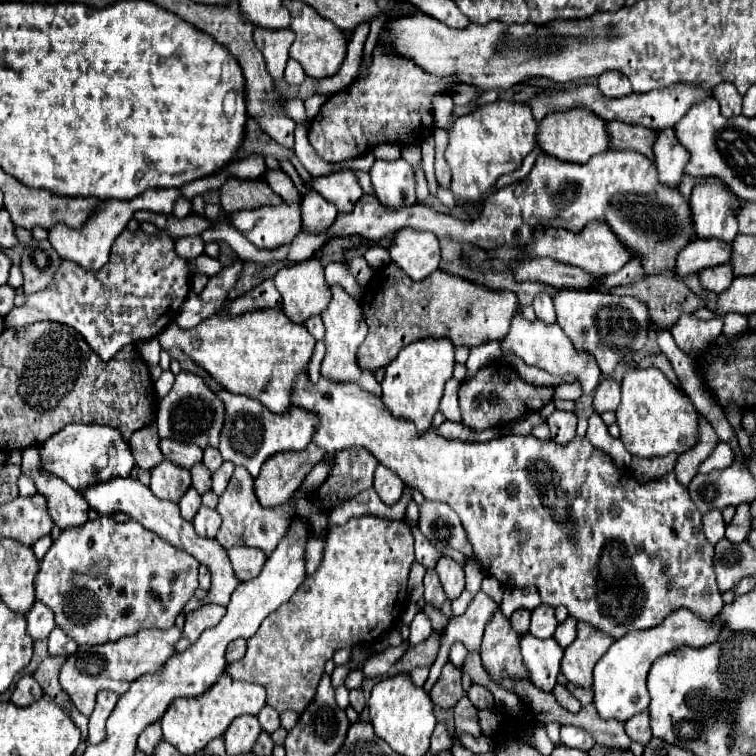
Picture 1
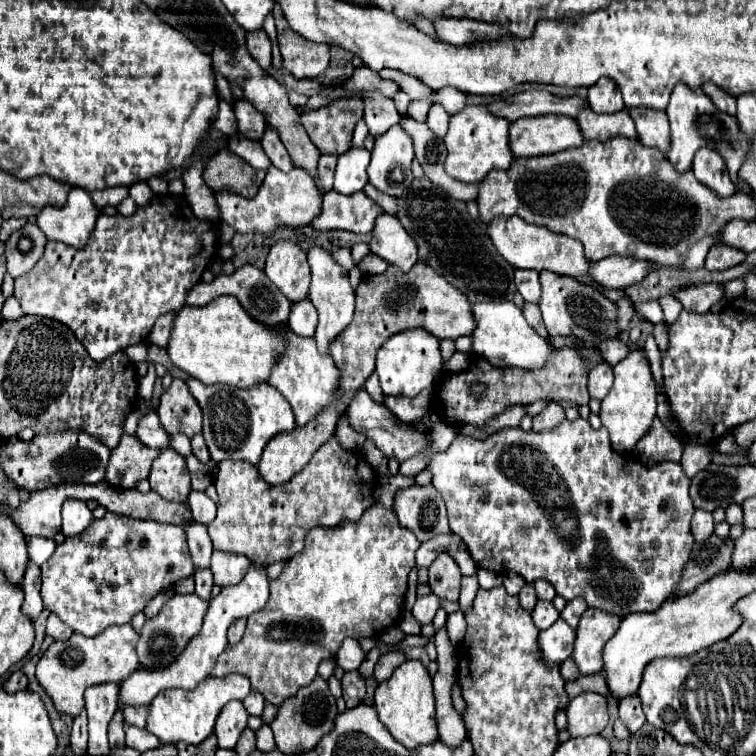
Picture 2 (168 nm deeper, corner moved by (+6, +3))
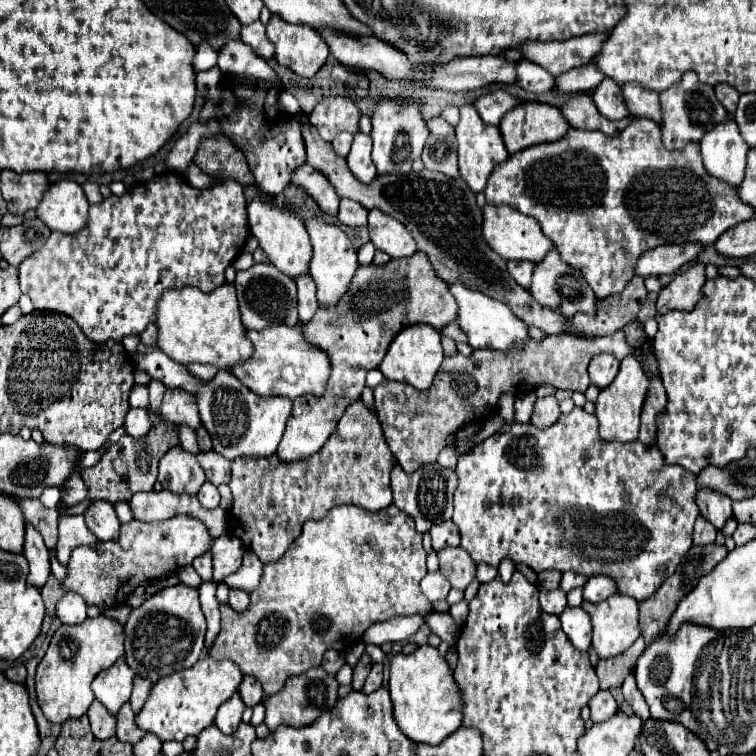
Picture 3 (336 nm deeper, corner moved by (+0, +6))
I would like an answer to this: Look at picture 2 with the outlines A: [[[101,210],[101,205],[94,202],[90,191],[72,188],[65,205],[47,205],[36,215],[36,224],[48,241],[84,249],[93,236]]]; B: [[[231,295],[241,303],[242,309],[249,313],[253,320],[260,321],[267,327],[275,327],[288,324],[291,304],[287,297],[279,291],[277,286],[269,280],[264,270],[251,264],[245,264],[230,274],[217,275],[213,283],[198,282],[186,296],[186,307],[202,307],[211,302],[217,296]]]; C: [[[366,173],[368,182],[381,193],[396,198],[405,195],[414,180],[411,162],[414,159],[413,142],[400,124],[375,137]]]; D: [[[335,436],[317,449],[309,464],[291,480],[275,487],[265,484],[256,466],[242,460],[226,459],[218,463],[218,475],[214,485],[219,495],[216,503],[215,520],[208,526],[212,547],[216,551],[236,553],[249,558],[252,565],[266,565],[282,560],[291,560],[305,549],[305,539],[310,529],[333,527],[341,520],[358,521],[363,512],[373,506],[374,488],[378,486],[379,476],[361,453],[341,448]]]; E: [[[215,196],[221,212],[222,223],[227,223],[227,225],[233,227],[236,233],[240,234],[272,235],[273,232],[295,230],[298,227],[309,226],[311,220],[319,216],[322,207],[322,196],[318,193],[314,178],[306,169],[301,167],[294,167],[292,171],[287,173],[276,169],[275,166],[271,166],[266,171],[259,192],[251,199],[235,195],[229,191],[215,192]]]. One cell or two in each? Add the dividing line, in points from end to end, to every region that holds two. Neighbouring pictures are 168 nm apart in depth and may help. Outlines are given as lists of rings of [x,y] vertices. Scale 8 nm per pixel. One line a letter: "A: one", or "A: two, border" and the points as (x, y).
A: one
B: one
C: one
D: one
E: one

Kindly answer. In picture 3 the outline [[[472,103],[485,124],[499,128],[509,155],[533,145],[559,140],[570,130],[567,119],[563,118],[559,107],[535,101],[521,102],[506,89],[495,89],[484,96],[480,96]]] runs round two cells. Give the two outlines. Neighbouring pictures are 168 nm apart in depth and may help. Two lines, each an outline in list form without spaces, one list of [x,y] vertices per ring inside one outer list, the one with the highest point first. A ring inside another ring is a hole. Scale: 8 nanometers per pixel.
[[[495,89],[480,96],[472,103],[485,124],[498,127],[503,115],[509,113],[509,110],[515,109],[515,106],[520,105],[521,101],[506,89]]]
[[[521,102],[503,115],[499,130],[510,154],[533,145],[559,140],[570,130],[559,107],[541,102]]]

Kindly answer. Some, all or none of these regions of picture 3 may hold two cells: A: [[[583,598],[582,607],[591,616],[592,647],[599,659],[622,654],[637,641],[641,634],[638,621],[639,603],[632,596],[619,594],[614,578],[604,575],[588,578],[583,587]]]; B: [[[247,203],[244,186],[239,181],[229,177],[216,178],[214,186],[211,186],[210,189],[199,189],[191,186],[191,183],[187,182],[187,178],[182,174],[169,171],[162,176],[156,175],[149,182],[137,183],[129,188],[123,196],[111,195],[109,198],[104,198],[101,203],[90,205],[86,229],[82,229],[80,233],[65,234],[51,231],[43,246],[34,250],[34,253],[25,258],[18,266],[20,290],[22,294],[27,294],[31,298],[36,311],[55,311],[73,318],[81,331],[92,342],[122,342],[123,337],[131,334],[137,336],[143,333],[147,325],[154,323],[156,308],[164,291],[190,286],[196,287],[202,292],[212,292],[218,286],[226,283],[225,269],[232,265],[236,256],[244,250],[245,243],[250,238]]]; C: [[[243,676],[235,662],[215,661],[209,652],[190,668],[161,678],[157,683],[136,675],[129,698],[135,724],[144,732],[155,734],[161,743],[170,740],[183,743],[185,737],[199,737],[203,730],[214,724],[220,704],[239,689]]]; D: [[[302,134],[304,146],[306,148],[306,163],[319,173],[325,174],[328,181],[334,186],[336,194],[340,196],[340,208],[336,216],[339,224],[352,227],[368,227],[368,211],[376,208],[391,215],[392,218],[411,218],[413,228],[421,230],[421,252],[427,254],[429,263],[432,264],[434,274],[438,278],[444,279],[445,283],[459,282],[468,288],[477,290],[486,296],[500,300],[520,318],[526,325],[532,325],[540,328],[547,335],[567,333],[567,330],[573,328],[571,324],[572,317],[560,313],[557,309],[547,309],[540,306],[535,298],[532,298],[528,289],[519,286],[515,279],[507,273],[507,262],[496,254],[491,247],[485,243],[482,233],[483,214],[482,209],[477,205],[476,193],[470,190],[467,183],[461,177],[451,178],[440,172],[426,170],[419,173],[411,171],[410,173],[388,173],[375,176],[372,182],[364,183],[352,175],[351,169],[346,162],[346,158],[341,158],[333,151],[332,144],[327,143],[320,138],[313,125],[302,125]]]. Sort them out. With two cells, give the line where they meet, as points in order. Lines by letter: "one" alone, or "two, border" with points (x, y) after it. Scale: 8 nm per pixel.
A: two, border (618, 593), (614, 593), (595, 603), (584, 601)
B: one
C: two, border (154, 683), (141, 708), (135, 713)
D: two, border (340, 199), (343, 197), (354, 199), (368, 210)

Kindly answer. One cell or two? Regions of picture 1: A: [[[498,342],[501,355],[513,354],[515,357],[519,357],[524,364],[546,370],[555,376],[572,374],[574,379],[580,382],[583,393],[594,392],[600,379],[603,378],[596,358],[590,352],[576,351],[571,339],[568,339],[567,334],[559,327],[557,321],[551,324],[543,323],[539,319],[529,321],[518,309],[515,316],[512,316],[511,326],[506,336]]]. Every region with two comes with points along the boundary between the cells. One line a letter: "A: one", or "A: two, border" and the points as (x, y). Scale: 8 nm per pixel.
A: one

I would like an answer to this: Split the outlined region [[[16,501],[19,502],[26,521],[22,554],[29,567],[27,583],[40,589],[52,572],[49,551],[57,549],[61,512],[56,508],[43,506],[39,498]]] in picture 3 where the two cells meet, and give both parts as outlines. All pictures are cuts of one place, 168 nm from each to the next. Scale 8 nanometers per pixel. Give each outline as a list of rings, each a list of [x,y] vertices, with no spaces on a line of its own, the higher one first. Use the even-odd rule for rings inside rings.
[[[39,498],[30,500],[16,499],[16,501],[19,502],[25,521],[40,532],[48,551],[57,549],[59,539],[58,522],[61,512],[56,508],[43,506]]]
[[[25,522],[25,536],[22,554],[28,562],[29,575],[27,583],[35,589],[42,588],[50,578],[51,564],[48,548],[43,542],[40,532]]]

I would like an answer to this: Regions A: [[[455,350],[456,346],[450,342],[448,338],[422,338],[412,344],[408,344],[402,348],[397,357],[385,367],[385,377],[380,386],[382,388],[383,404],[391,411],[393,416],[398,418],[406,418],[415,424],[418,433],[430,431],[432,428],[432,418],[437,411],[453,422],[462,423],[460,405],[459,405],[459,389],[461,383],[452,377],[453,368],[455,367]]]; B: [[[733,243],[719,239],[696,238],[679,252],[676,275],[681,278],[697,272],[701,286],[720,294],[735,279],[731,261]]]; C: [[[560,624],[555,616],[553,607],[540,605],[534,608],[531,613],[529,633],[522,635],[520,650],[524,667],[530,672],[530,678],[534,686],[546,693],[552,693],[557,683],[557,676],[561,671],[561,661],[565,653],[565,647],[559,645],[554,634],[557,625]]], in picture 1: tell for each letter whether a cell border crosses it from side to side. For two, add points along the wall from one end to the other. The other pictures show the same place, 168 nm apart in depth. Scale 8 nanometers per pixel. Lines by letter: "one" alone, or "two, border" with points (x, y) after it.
A: two, border (451, 376), (444, 384), (438, 410)
B: two, border (727, 263), (704, 267), (697, 272)
C: two, border (529, 633), (539, 638), (553, 637)

